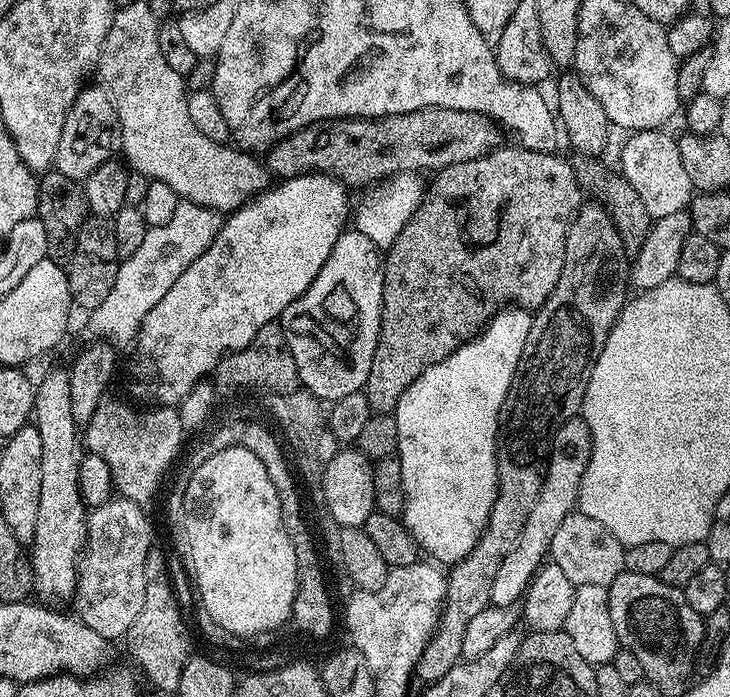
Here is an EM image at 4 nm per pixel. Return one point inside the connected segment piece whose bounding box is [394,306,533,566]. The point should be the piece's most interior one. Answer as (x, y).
(447, 419)

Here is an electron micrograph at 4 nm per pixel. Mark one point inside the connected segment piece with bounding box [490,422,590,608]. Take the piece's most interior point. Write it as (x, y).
(565, 468)

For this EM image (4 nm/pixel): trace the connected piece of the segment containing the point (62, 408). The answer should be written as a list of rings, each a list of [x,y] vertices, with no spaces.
[[[67,371],[48,372],[38,380],[34,423],[42,437],[42,495],[38,501],[38,526],[34,526],[34,538],[30,545],[30,576],[34,581],[35,595],[45,605],[64,606],[60,604],[67,600],[69,603],[76,595],[76,570],[80,567],[80,554],[84,551],[89,514],[84,499],[80,497],[80,461],[84,459],[86,452],[82,447],[81,429],[74,422],[74,413],[70,407],[70,378]]]

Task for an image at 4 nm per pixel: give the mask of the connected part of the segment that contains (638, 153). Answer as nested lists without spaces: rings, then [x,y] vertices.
[[[649,130],[629,135],[620,152],[618,172],[642,198],[653,221],[666,218],[666,214],[678,214],[691,205],[694,189],[682,166],[680,145],[671,140],[664,130]]]

